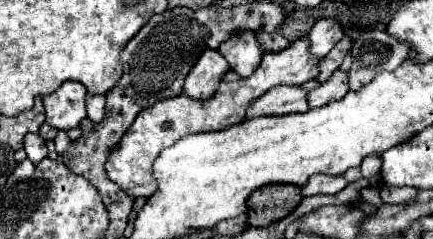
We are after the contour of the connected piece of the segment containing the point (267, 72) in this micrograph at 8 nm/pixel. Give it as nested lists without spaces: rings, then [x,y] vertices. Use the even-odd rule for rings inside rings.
[[[302,37],[278,53],[264,53],[258,69],[246,79],[238,77],[234,71],[224,73],[220,79],[220,87],[210,101],[196,101],[186,95],[178,95],[144,109],[142,113],[138,113],[132,127],[122,135],[122,141],[118,141],[118,145],[110,151],[110,157],[104,165],[108,179],[114,181],[130,197],[150,197],[156,189],[156,183],[152,179],[152,163],[164,147],[174,145],[180,137],[190,133],[222,131],[236,123],[242,123],[246,107],[254,99],[276,85],[302,85],[310,79],[316,79],[318,63],[318,57],[310,57],[310,45],[306,37]]]

